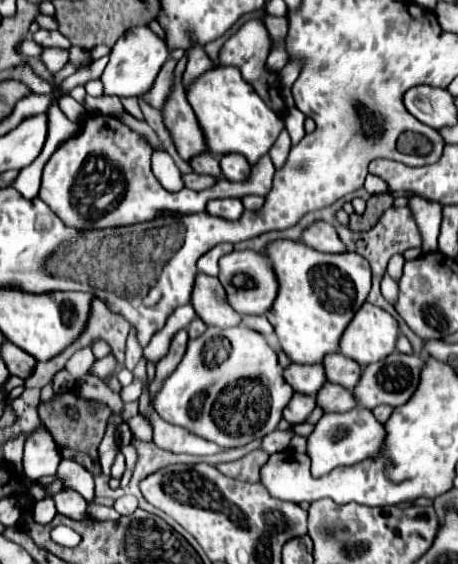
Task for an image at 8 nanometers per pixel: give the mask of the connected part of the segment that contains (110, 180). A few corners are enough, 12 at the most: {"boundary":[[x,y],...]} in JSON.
{"boundary":[[115,117],[45,163],[39,199],[71,229],[199,213],[217,197],[267,195],[275,167],[251,181],[169,193],[151,147]]}

